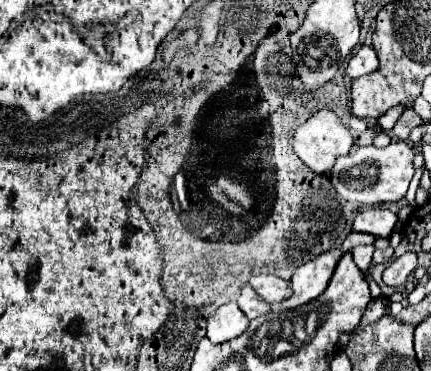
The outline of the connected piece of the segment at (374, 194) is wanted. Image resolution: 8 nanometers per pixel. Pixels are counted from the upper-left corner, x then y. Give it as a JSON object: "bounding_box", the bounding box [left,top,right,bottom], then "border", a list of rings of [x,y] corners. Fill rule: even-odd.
{"bounding_box":[331,140,415,204],"border":[[[403,140],[391,142],[387,148],[375,148],[375,146],[355,146],[347,156],[341,156],[333,170],[331,170],[331,182],[333,188],[349,202],[361,202],[361,204],[381,204],[381,202],[397,202],[401,200],[411,184],[411,178],[415,174],[413,166],[413,152],[415,146],[405,144]]]}

